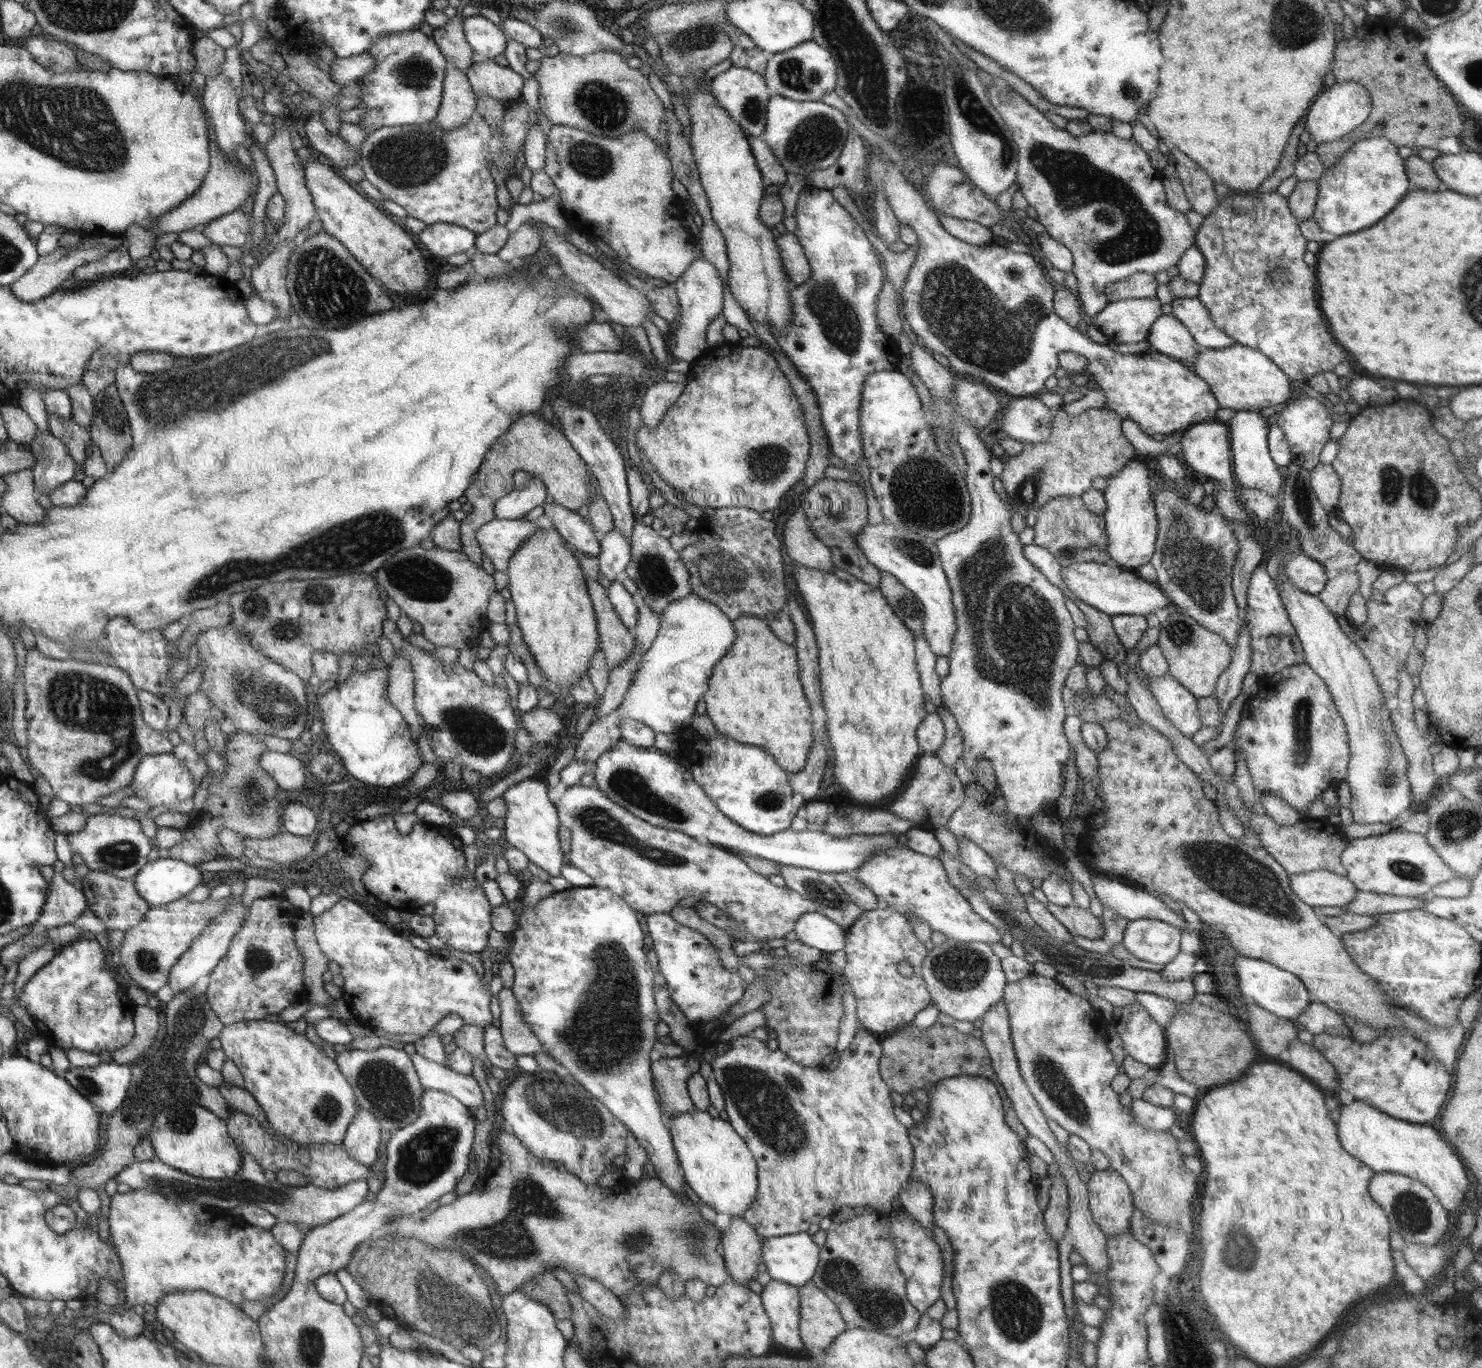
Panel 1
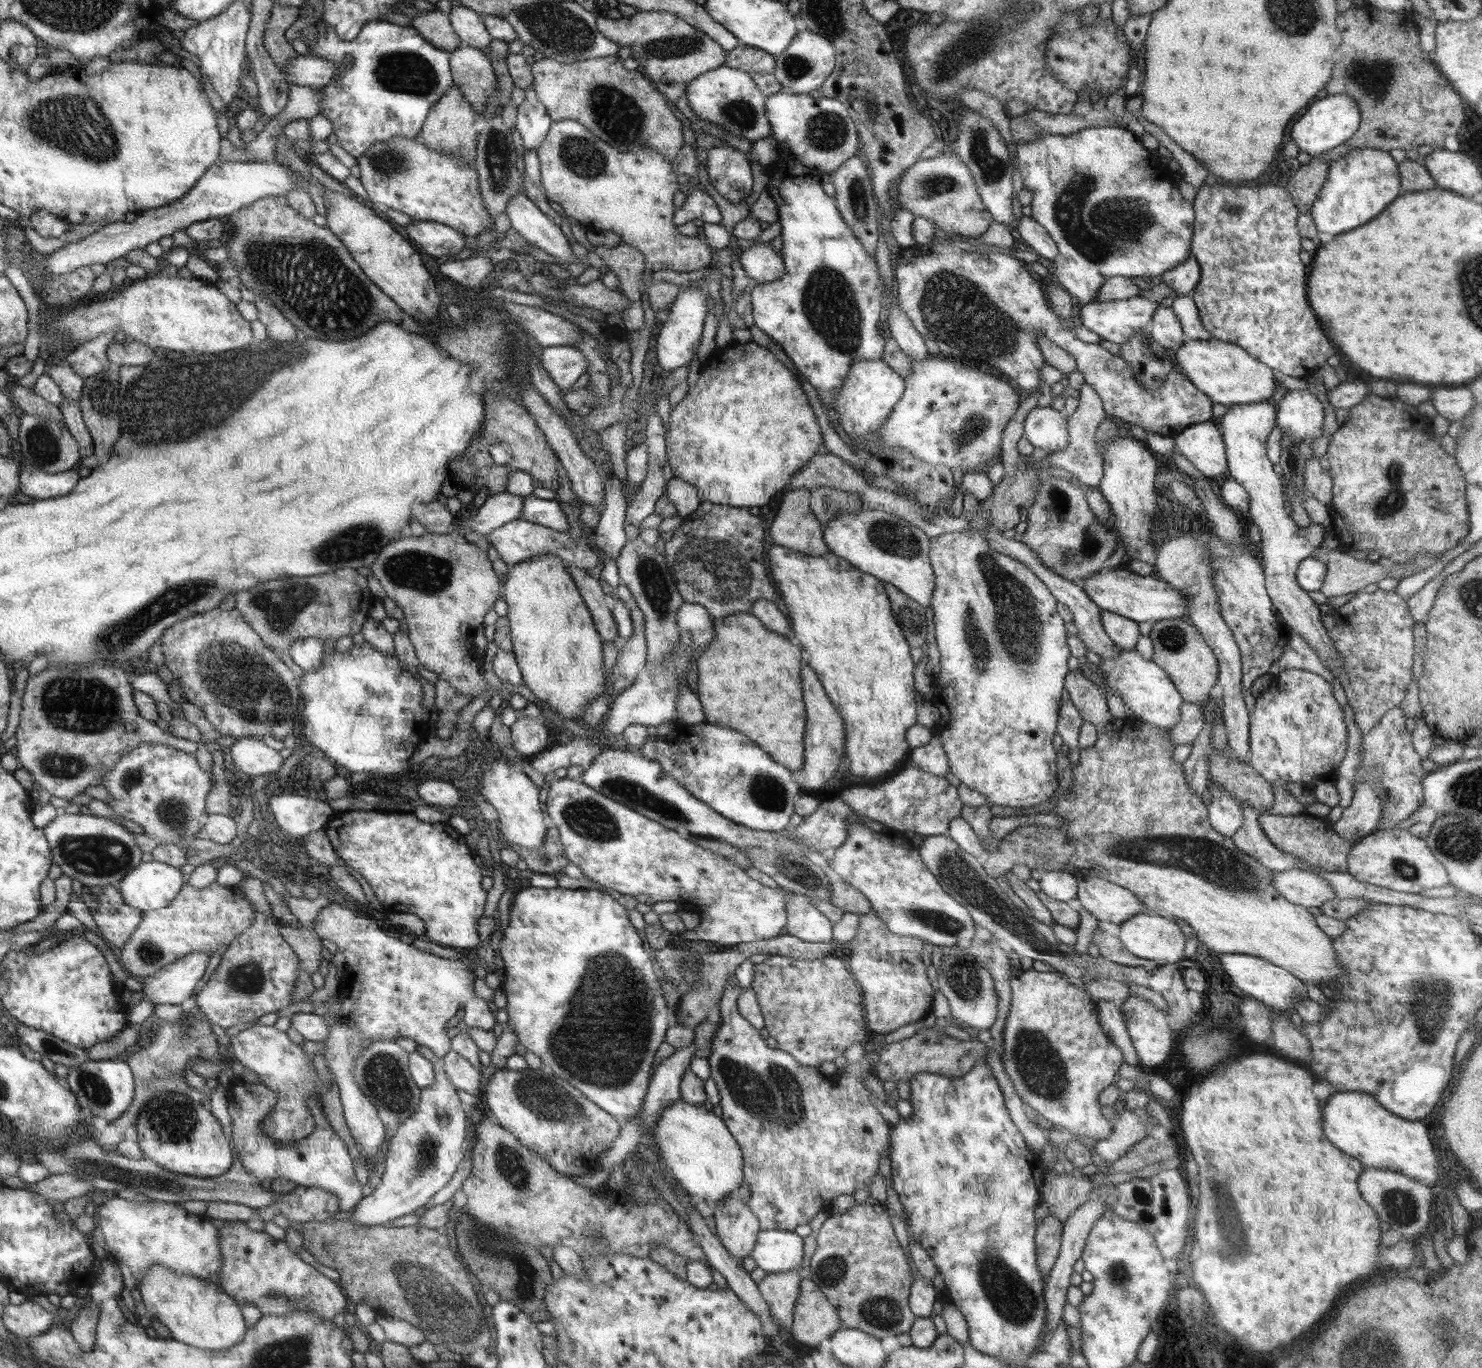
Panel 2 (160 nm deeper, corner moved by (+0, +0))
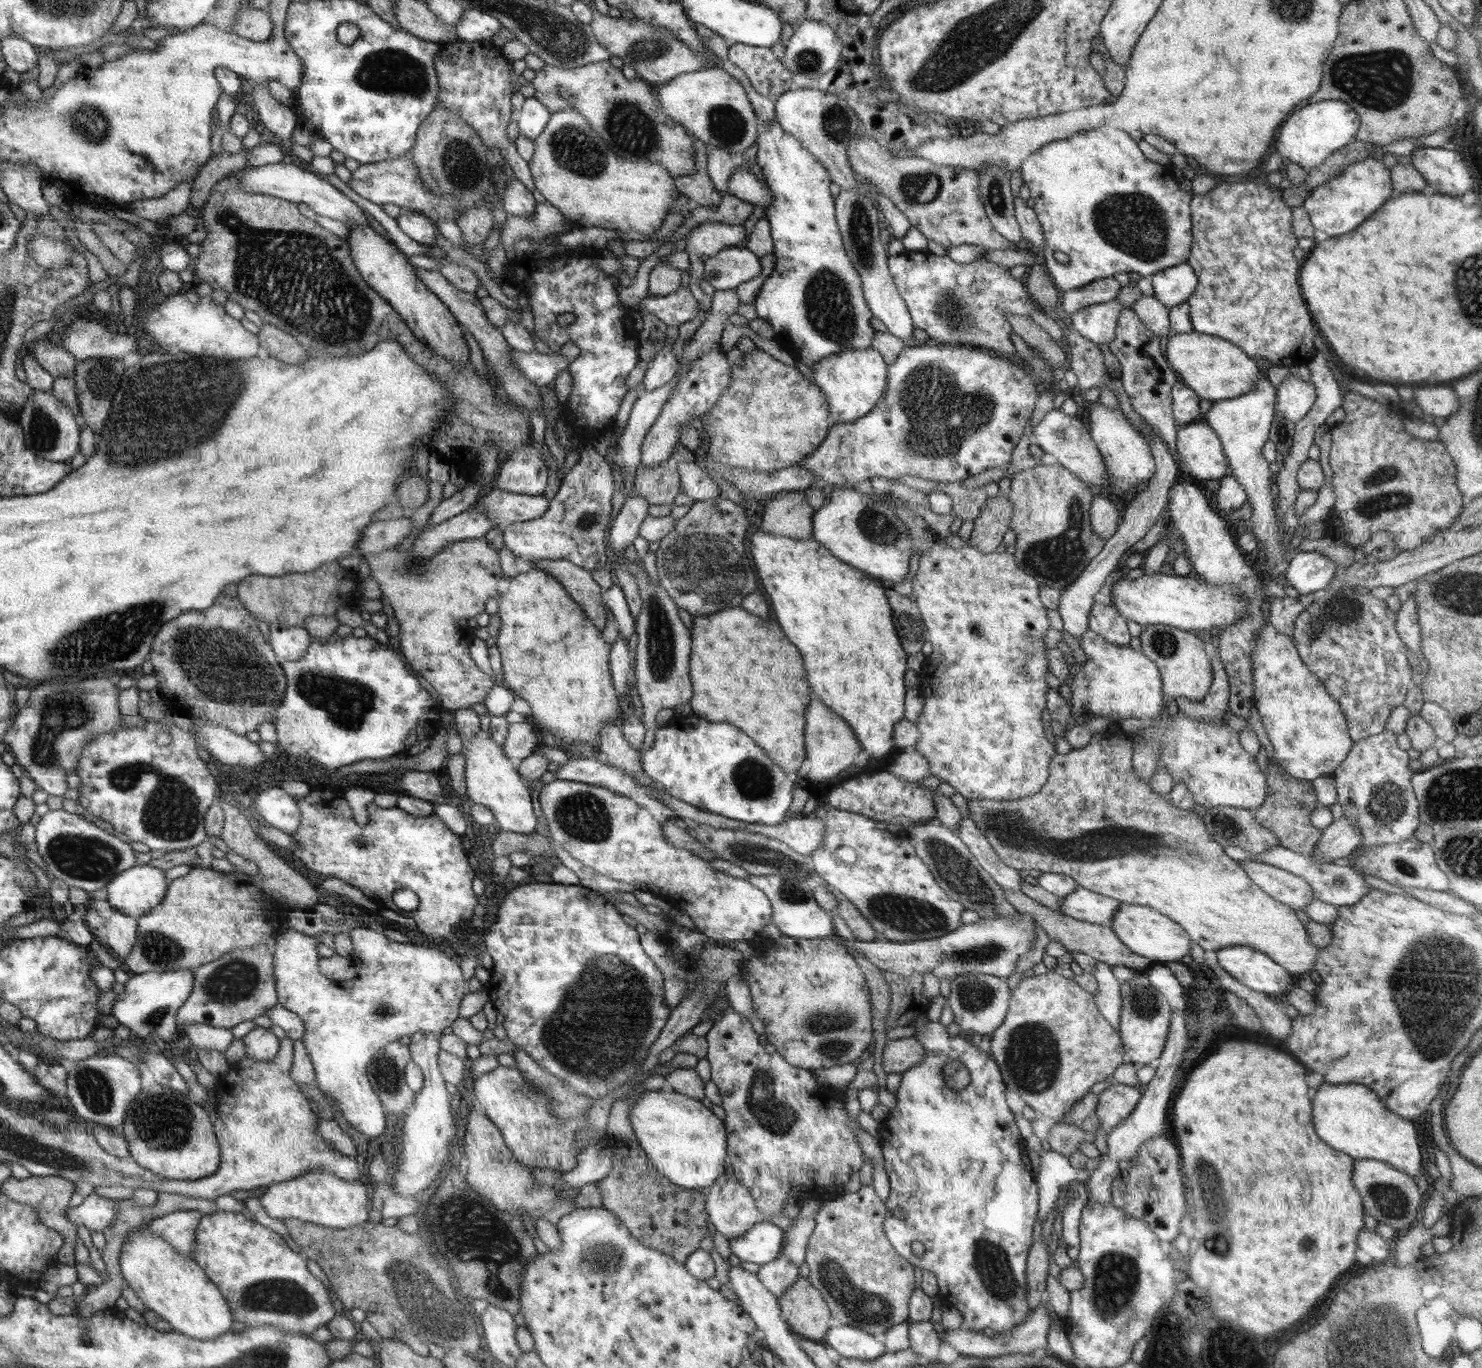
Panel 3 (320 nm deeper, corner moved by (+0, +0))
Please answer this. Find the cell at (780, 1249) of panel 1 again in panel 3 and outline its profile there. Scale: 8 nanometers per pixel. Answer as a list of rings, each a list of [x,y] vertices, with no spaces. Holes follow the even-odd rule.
[[[768,1221],[756,1223],[746,1234],[728,1239],[730,1250],[741,1261],[750,1261],[760,1266],[780,1256],[784,1247],[785,1232]]]

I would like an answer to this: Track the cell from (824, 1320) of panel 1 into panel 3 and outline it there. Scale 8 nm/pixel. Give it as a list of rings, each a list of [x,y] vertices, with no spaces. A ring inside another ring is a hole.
[[[800,1277],[778,1303],[792,1331],[807,1339],[824,1342],[834,1318],[823,1294],[811,1281]]]

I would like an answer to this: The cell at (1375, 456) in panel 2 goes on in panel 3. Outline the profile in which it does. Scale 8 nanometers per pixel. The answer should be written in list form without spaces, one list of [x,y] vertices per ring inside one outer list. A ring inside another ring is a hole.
[[[1348,391],[1341,402],[1346,417],[1329,430],[1332,436],[1329,463],[1333,470],[1331,483],[1335,501],[1326,519],[1324,534],[1356,548],[1368,542],[1375,532],[1386,531],[1401,551],[1414,550],[1436,532],[1452,528],[1466,501],[1457,487],[1457,470],[1448,449],[1439,440],[1422,440],[1408,434],[1402,422],[1408,416],[1404,409],[1378,402]]]

